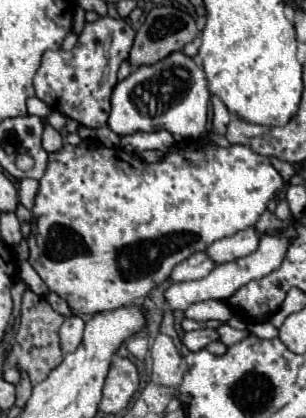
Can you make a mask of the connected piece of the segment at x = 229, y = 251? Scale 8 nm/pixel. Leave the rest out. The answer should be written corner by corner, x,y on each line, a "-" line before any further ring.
246,228
242,232
236,232
234,236
216,240
206,252
218,264
232,262
232,260
238,260
238,258
248,256
250,252
254,252
258,248
260,236
262,234
256,228

